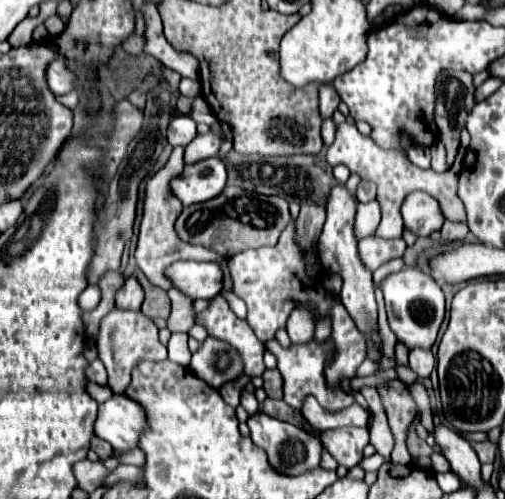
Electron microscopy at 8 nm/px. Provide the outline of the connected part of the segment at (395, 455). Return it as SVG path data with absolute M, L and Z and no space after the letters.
M392 379L392 381L378 383L376 391L378 391L384 411L388 415L390 431L394 435L392 459L396 463L412 463L412 457L406 449L406 435L418 417L418 407L410 393L410 387L408 387L408 383L400 381L400 379Z

